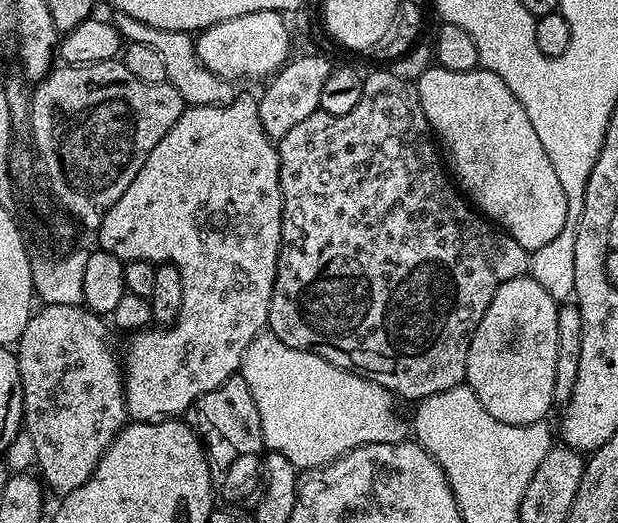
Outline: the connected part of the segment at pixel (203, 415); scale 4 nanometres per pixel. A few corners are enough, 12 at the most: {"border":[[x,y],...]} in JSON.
{"border":[[240,372],[191,407],[214,471],[266,449]]}

